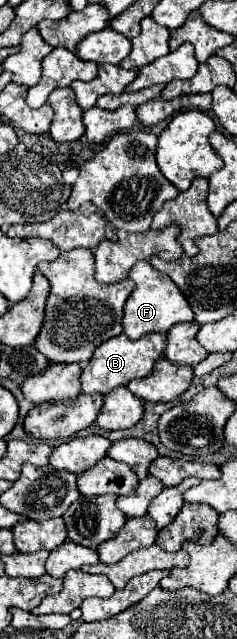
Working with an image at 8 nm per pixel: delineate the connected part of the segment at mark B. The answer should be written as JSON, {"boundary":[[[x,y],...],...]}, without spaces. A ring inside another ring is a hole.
{"boundary":[[[124,333],[114,339],[108,339],[100,347],[96,347],[90,363],[82,371],[82,393],[100,393],[108,395],[118,385],[128,385],[132,379],[148,377],[154,371],[154,363],[164,357],[166,349],[166,335],[162,333],[148,333],[138,341],[130,341]]]}

